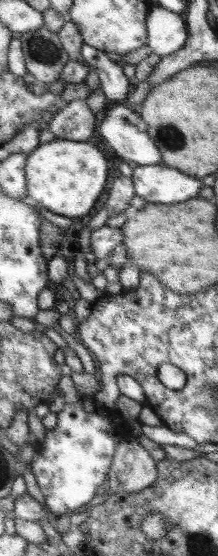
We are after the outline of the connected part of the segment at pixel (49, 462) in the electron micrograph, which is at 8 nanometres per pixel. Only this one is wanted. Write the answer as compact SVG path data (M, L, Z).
M65 403L57 413L55 429L47 430L44 448L38 448L31 462L38 487L44 496L46 507L58 517L67 511L78 509L94 499L98 486L108 477L113 455L120 439L116 435L112 417L103 409L88 413L82 403Z

